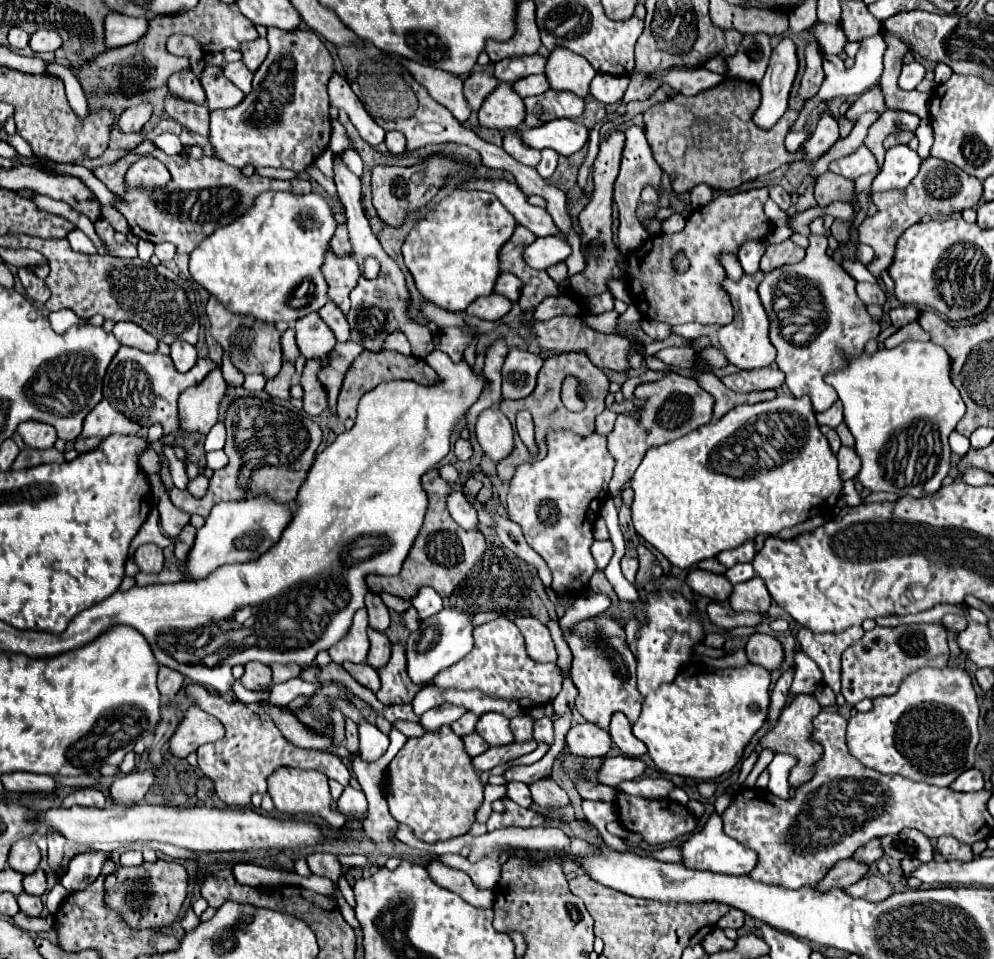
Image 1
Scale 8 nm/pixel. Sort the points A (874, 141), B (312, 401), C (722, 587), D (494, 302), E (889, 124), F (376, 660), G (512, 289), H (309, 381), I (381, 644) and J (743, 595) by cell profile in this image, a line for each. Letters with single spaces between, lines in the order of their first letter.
A E
B H
C
D
F I
G
J

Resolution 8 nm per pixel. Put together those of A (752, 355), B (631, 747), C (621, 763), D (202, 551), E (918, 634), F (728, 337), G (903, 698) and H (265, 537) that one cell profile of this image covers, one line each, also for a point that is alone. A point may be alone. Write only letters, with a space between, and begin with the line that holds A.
A F
B
C
D H
E
G

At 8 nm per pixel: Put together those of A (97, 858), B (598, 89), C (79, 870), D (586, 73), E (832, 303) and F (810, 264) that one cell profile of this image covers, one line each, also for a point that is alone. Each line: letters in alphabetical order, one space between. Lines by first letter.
A C
B
D
E F

